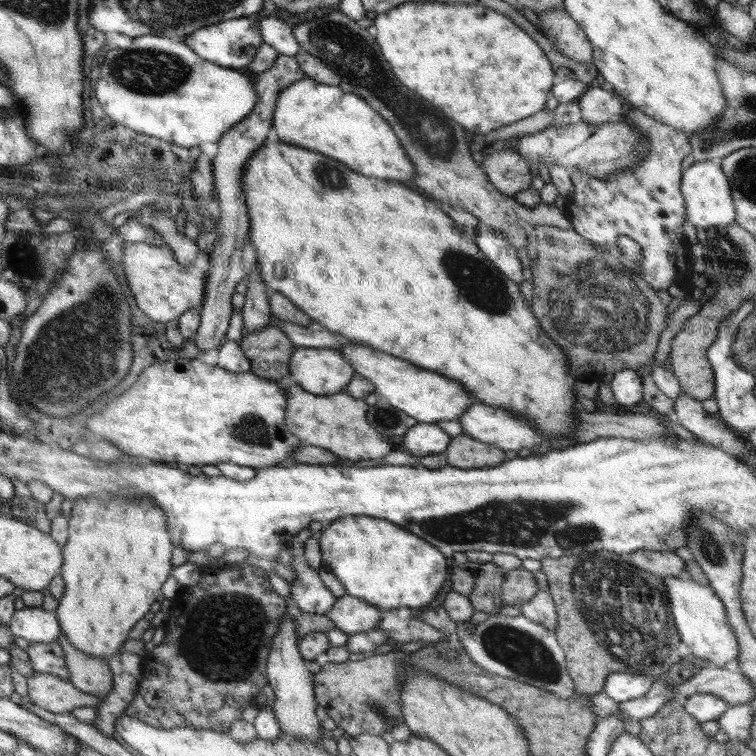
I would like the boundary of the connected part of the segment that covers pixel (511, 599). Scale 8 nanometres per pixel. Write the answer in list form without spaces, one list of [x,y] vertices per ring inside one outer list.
[[[522,567],[505,573],[501,598],[506,605],[522,606],[539,592],[534,574]]]

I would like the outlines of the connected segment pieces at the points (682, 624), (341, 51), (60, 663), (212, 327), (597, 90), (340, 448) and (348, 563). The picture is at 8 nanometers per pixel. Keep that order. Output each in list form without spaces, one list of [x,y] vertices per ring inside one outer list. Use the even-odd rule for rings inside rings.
[[[668,576],[663,577],[663,584],[667,589],[670,599],[670,612],[674,619],[674,625],[680,635],[681,642],[684,642],[698,658],[702,658],[708,664],[716,666],[726,666],[728,662],[738,661],[738,637],[728,622],[726,607],[722,600],[715,594],[715,591],[709,585],[698,584],[689,577],[677,577],[677,580]]]
[[[334,11],[312,17],[292,28],[300,44],[300,52],[325,62],[341,75],[342,82],[348,82],[348,86],[352,86],[351,93],[362,97],[380,117],[386,119],[416,169],[411,181],[432,199],[448,203],[451,207],[462,208],[464,212],[476,216],[478,222],[499,231],[517,249],[525,249],[532,241],[537,246],[537,241],[533,239],[534,228],[537,226],[573,228],[564,211],[554,204],[546,205],[541,202],[534,208],[528,208],[516,202],[514,197],[498,192],[487,174],[476,166],[475,161],[472,162],[472,156],[464,142],[462,126],[446,118],[442,110],[434,110],[434,106],[422,102],[412,90],[404,88],[392,74],[375,38],[357,24],[356,20],[350,20],[341,11]]]
[[[30,643],[25,649],[36,673],[54,674],[62,680],[70,678],[66,666],[66,654],[58,643]]]
[[[279,53],[272,66],[257,75],[258,81],[254,83],[254,87],[256,87],[258,103],[254,106],[252,113],[248,114],[242,122],[238,122],[234,128],[230,128],[226,134],[222,134],[222,138],[217,142],[216,156],[212,160],[212,172],[214,194],[215,198],[218,198],[220,209],[217,220],[218,239],[214,251],[210,252],[211,270],[208,270],[208,276],[206,276],[206,286],[204,286],[206,294],[200,310],[200,326],[195,334],[196,346],[202,352],[216,350],[226,340],[228,323],[233,313],[231,298],[236,292],[237,284],[245,278],[247,273],[247,269],[242,264],[242,249],[248,244],[248,231],[250,231],[248,208],[242,192],[244,165],[254,151],[267,142],[266,134],[272,129],[280,92],[288,88],[288,85],[302,80],[304,76],[305,72],[301,70],[295,57]]]
[[[598,84],[591,85],[578,99],[578,103],[582,111],[582,121],[592,124],[618,120],[624,114],[620,96],[614,91],[602,89]]]
[[[298,384],[284,389],[288,393],[284,423],[303,445],[330,450],[340,460],[350,460],[349,463],[362,459],[381,460],[394,449],[394,441],[383,438],[367,421],[369,405],[365,399],[354,398],[344,391],[329,395],[312,394]]]
[[[343,517],[325,524],[318,538],[324,567],[336,575],[346,588],[347,595],[362,599],[379,609],[396,609],[400,606],[411,609],[424,606],[436,598],[436,594],[450,576],[448,559],[442,551],[418,535],[382,518]]]

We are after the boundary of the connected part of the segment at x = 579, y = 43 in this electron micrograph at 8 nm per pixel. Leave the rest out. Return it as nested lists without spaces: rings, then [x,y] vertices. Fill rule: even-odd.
[[[553,9],[538,14],[538,17],[542,29],[546,30],[546,36],[554,42],[558,51],[578,62],[593,61],[593,48],[570,14]]]

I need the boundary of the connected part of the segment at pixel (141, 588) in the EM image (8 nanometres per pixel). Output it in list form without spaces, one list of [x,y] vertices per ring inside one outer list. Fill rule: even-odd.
[[[111,496],[110,500],[96,500],[93,497],[89,497],[86,500],[74,501],[73,510],[71,511],[71,518],[68,521],[69,527],[68,540],[62,547],[64,552],[64,564],[61,566],[61,572],[59,575],[63,578],[65,583],[65,590],[63,596],[60,598],[58,607],[55,610],[57,619],[62,629],[62,632],[66,634],[68,642],[88,656],[94,656],[94,658],[100,658],[100,660],[109,661],[112,656],[116,656],[120,651],[121,646],[128,640],[130,636],[130,630],[134,628],[134,624],[138,620],[142,620],[144,615],[150,611],[150,606],[154,601],[161,599],[161,588],[171,575],[173,570],[171,552],[173,549],[172,538],[170,534],[166,534],[166,522],[164,514],[157,508],[156,504],[152,500],[140,499],[134,496]]]

